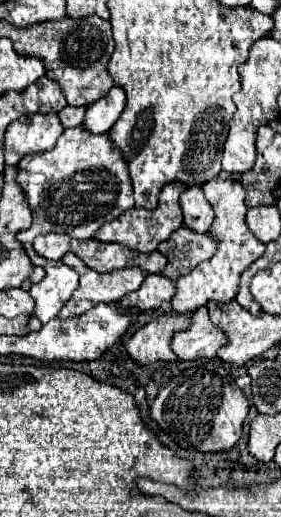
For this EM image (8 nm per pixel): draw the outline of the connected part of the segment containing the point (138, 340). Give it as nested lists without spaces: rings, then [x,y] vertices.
[[[160,316],[136,330],[136,334],[126,344],[128,354],[138,364],[152,364],[156,360],[176,360],[176,354],[172,352],[172,336],[178,330],[186,330],[192,326],[192,320],[188,316]]]

